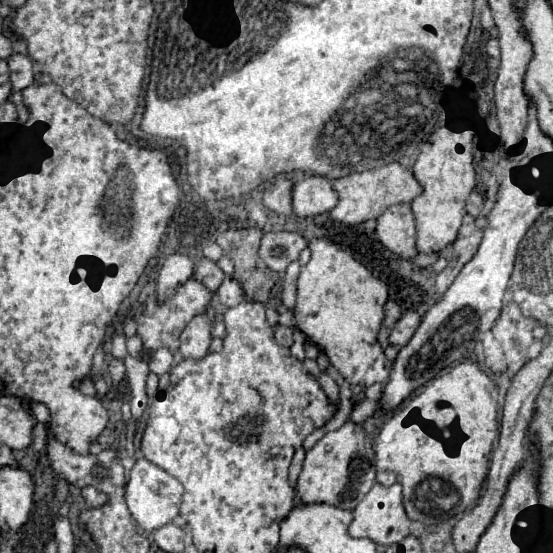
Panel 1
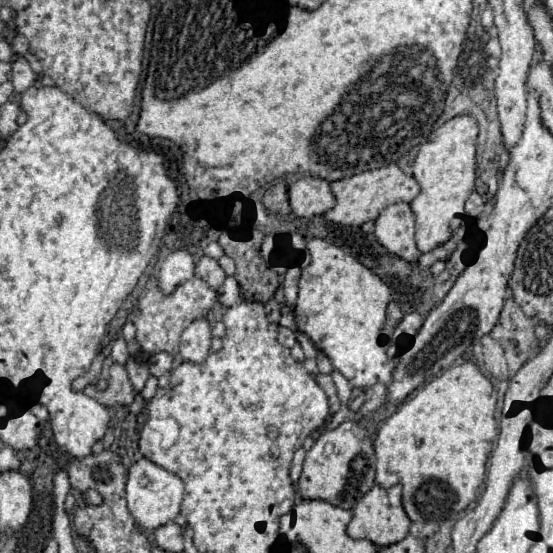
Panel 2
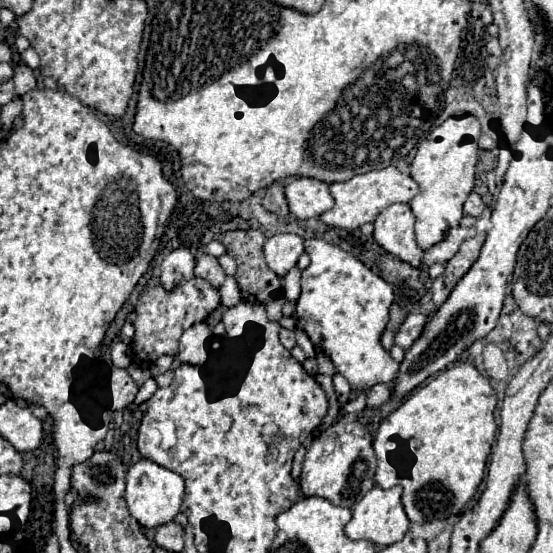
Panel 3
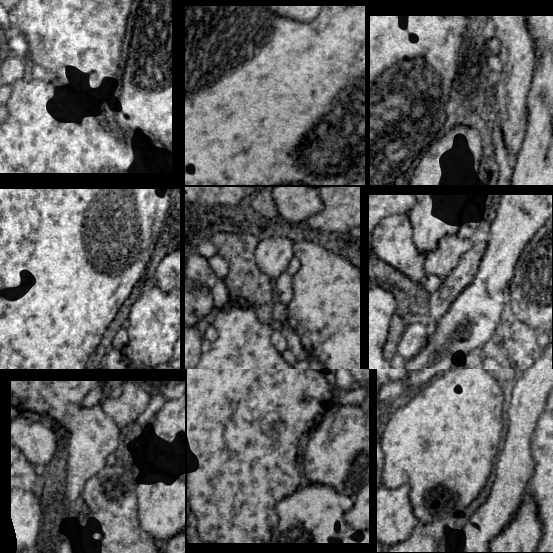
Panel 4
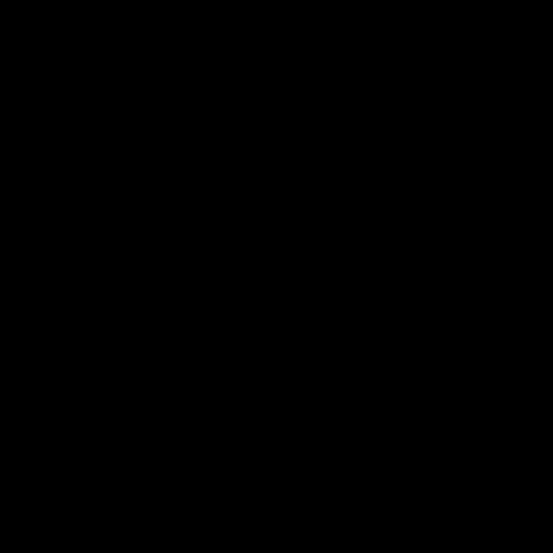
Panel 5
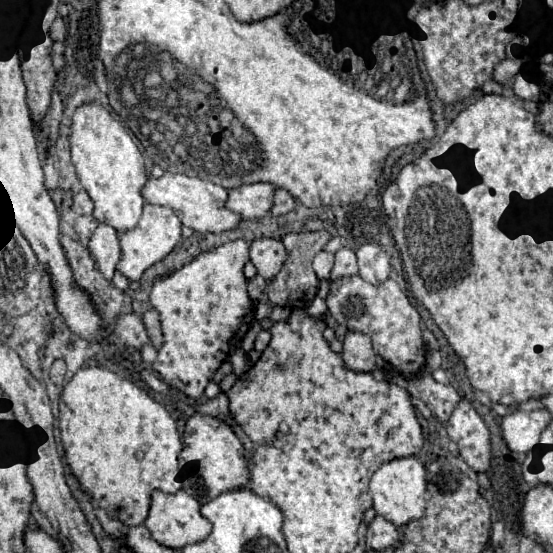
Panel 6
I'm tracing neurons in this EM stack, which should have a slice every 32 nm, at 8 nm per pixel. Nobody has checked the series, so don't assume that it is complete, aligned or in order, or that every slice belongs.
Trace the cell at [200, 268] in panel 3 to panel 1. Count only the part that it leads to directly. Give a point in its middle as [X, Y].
[207, 273]

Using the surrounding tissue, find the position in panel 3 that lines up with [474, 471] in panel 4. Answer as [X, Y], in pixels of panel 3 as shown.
[466, 473]

